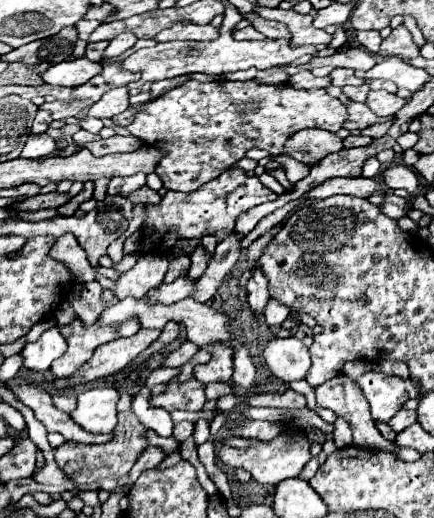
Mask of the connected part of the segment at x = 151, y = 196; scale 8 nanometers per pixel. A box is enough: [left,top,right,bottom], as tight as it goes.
[125,185,161,205]

